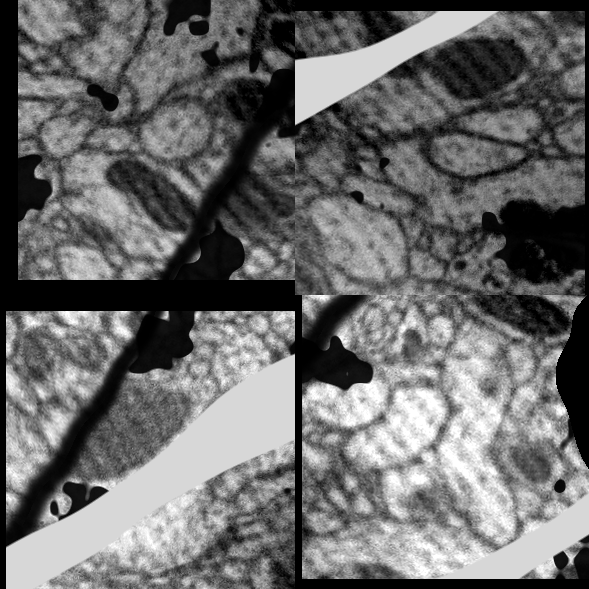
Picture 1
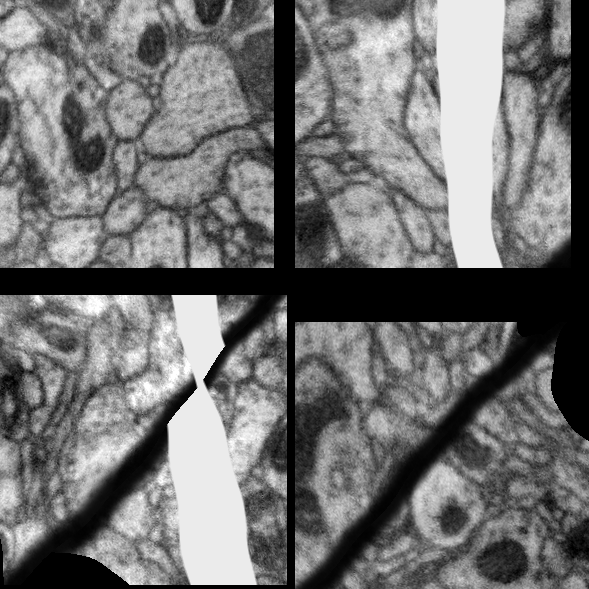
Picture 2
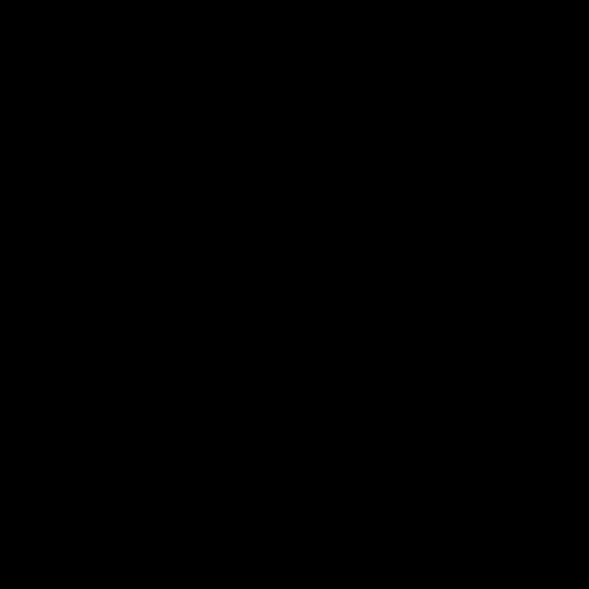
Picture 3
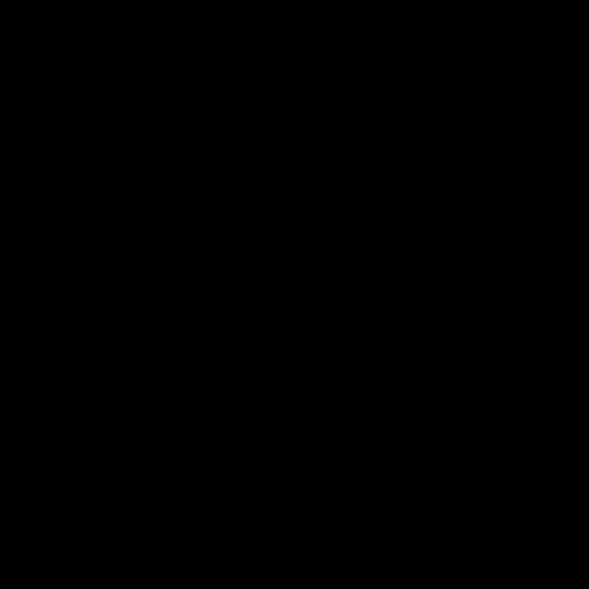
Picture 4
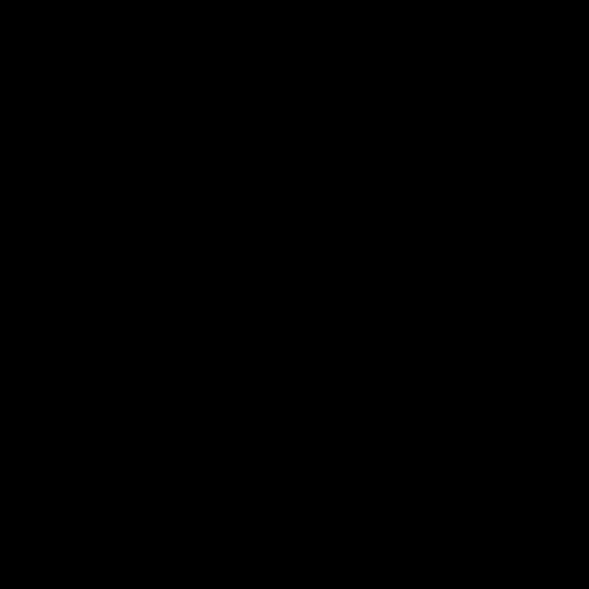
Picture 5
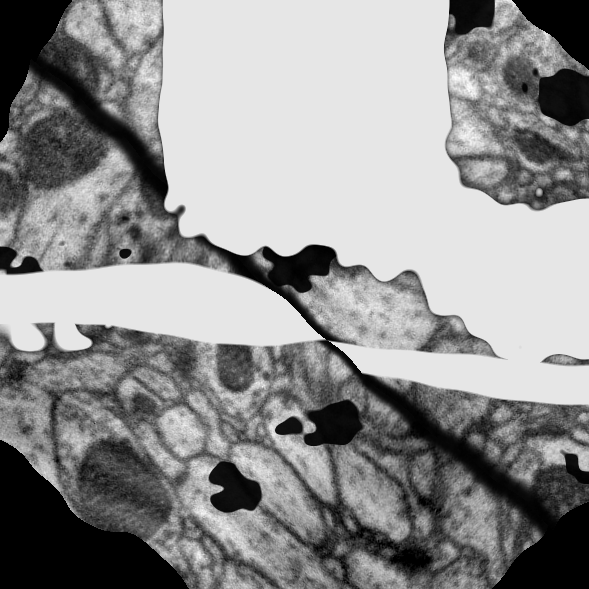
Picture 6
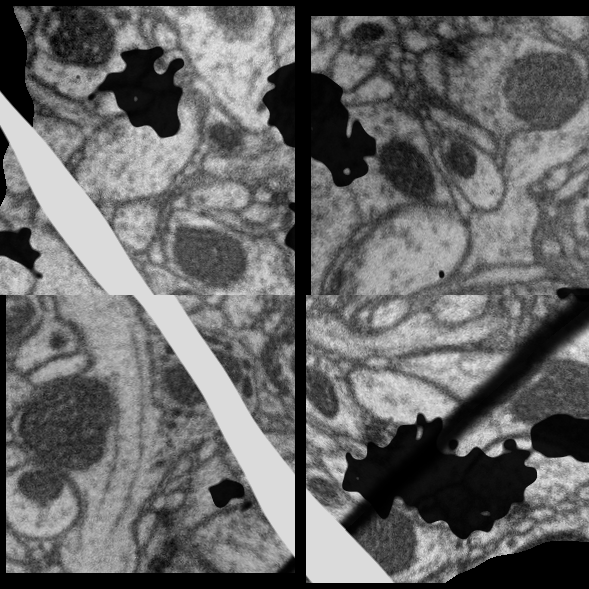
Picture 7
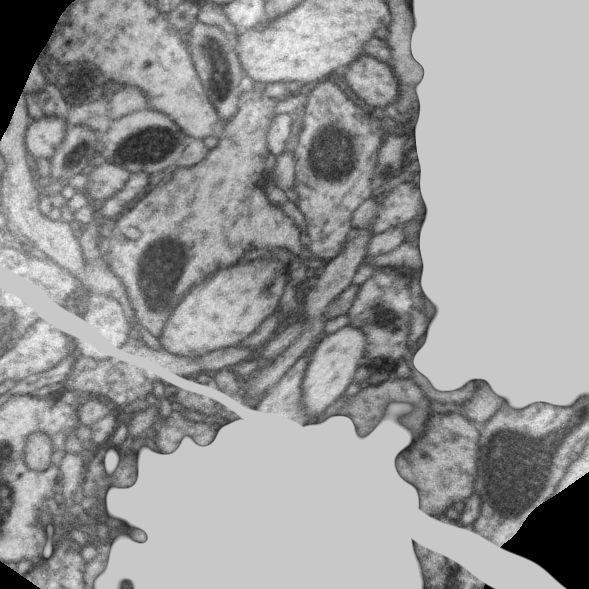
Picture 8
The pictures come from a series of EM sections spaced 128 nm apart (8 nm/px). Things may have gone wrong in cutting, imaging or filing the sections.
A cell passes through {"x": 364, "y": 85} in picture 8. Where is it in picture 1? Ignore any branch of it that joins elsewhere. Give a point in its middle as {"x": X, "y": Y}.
{"x": 180, "y": 129}

